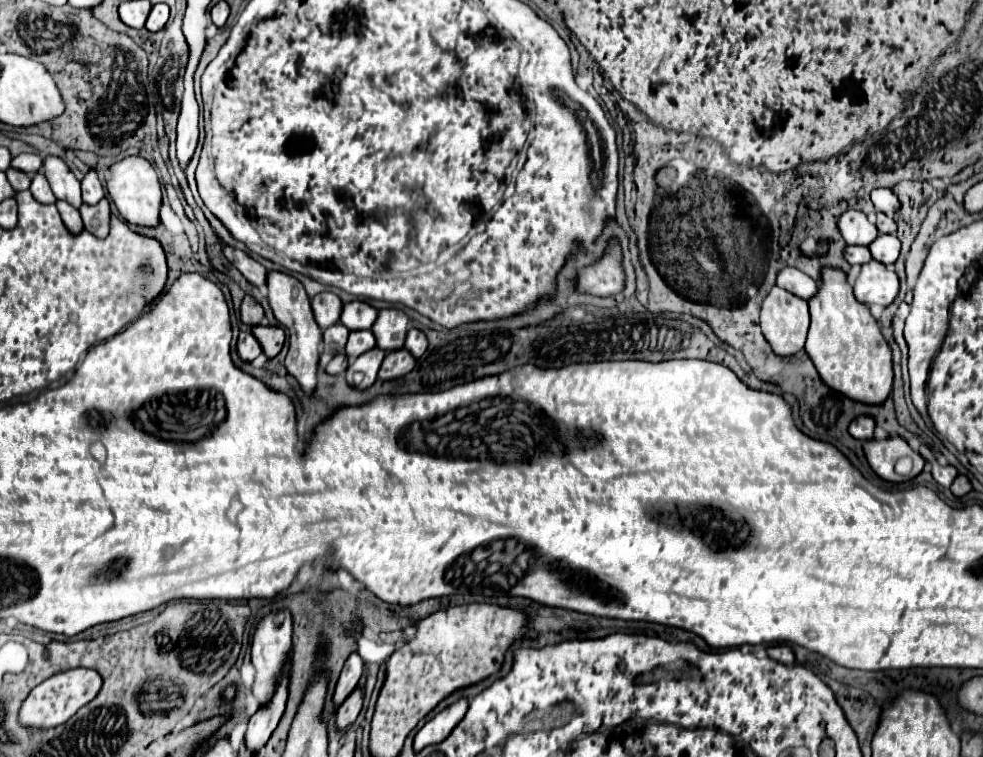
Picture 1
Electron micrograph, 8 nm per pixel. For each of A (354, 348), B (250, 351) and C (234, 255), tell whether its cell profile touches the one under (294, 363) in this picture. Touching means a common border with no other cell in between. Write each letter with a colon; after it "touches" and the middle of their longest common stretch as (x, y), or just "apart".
A: apart
B: apart
C: touches (266, 279)

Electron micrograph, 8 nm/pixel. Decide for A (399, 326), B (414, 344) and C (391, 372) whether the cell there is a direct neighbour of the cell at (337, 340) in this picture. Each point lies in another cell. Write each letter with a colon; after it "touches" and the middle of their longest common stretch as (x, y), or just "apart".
A: apart
B: apart
C: apart

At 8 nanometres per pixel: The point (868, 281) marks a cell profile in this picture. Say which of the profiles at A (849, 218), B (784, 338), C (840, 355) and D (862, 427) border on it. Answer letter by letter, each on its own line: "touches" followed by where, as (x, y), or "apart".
A: apart
B: apart
C: touches (856, 297)
D: apart

